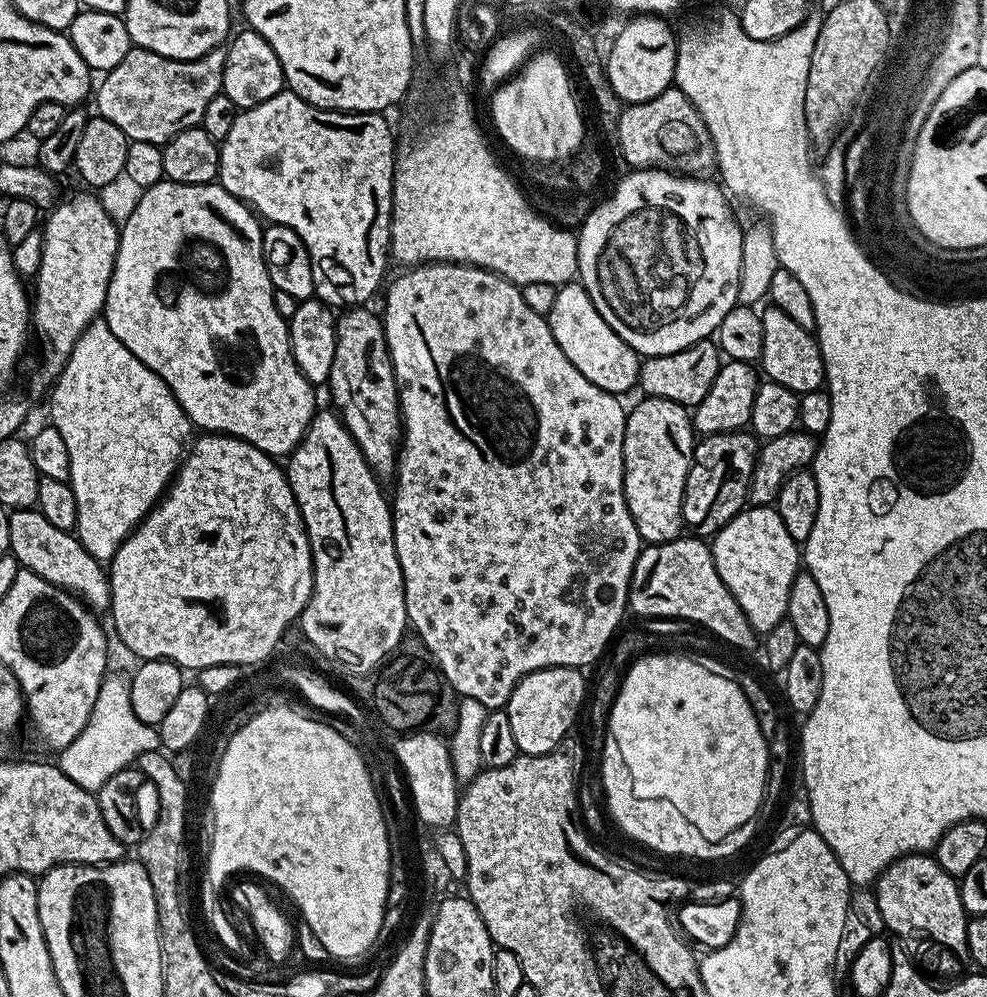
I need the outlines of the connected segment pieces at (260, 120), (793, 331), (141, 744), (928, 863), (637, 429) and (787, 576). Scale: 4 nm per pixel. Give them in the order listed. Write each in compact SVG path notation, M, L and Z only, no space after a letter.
M285 90L258 106L237 111L234 118L234 127L230 129L230 134L226 134L226 138L219 141L220 175L218 183L220 187L225 188L231 196L240 197L245 204L255 209L265 221L281 224L282 226L290 226L294 229L302 238L302 242L307 246L309 254L317 265L333 264L334 267L341 268L349 276L348 284L342 285L333 294L333 301L331 300L333 305L367 305L369 303L368 299L376 291L379 293L382 285L385 283L384 267L390 264L390 245L392 242L392 174L394 171L394 153L397 151L398 144L394 136L392 140L392 128L383 120L384 118L378 112L337 112L326 108L315 108L314 105L307 104L298 94L294 94L291 90Z
M771 306L765 307L760 312L762 318L762 354L759 363L764 364L763 375L769 381L780 383L784 387L788 387L794 393L809 392L810 390L821 390L825 383L824 378L824 359L820 353L819 343L811 331L802 326L798 326L798 322L794 322L794 318L790 318L790 314L786 314L781 308Z
M105 675L98 698L94 698L94 710L90 710L90 718L86 718L86 726L82 726L82 734L58 752L58 767L62 774L93 794L99 792L106 778L135 765L142 754L160 748L159 731L153 725L142 722L142 718L134 714L134 706L130 706L129 677L112 675Z
M935 855L899 856L876 877L874 891L885 929L904 940L900 942L921 969L929 973L948 972L952 964L968 960L966 926L969 915L962 906L960 886L957 877L942 870Z
M644 396L627 413L624 431L624 493L626 506L638 526L645 545L665 544L681 539L685 531L682 502L688 471L692 465L694 429L685 405Z
M748 506L737 514L726 526L722 526L715 536L711 537L710 547L714 566L722 578L722 582L734 594L738 606L746 614L750 626L758 634L774 630L778 622L782 622L788 615L788 603L790 602L790 586L794 582L796 573L802 568L802 548L794 538L782 526L782 518L772 506Z

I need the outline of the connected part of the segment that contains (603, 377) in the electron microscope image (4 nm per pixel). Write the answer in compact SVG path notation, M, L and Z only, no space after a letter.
M569 282L563 285L554 298L554 310L548 312L546 319L558 346L562 346L562 354L566 354L566 358L570 358L570 362L574 362L576 369L586 374L594 386L613 394L628 392L637 387L641 357L621 336L614 334L602 314L598 314L583 284Z

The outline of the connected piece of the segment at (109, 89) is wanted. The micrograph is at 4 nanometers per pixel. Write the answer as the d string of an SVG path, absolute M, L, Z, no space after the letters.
M133 46L129 48L126 58L118 62L118 66L103 73L101 80L104 81L101 84L99 81L94 92L95 111L102 118L114 122L114 126L118 126L118 130L122 130L129 141L137 140L163 146L170 138L174 138L174 134L199 125L202 114L206 114L206 106L210 106L210 98L214 98L222 90L222 70L227 53L227 47L221 46L196 60L171 60L145 48Z

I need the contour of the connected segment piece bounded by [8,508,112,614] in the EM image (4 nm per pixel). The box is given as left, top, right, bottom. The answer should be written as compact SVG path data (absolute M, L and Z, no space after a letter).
M21 508L13 511L8 517L8 547L10 554L26 572L38 574L38 578L46 578L54 586L58 586L63 592L71 592L81 604L92 609L97 614L107 613L112 603L112 588L108 584L109 573L101 561L96 560L88 551L80 545L75 535L66 530L58 530L36 508Z

